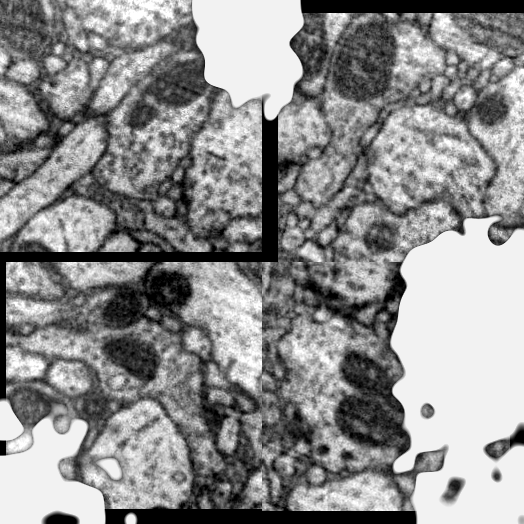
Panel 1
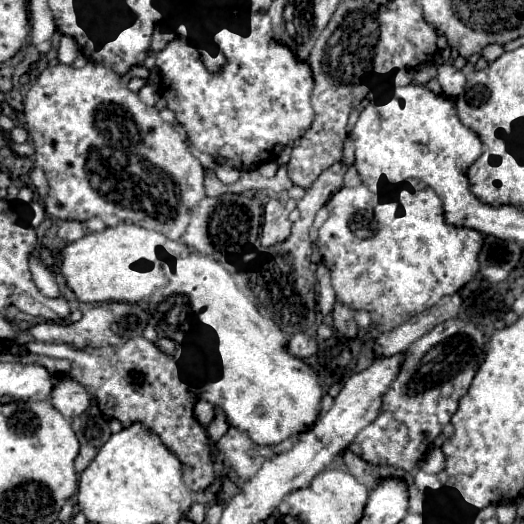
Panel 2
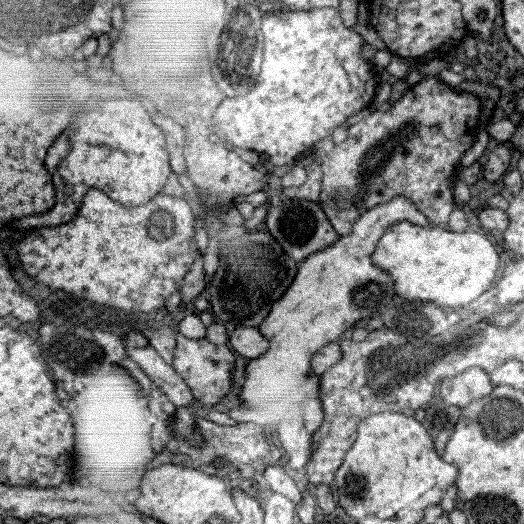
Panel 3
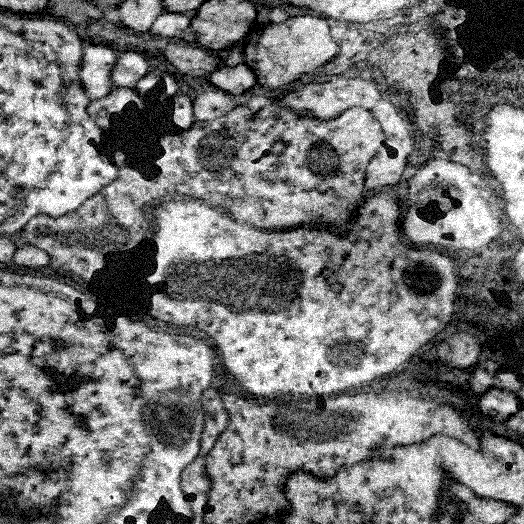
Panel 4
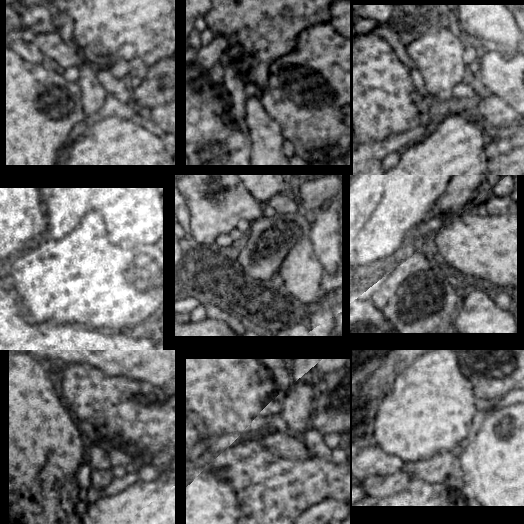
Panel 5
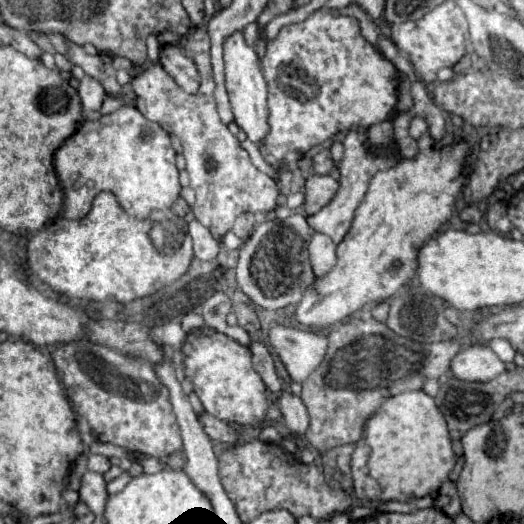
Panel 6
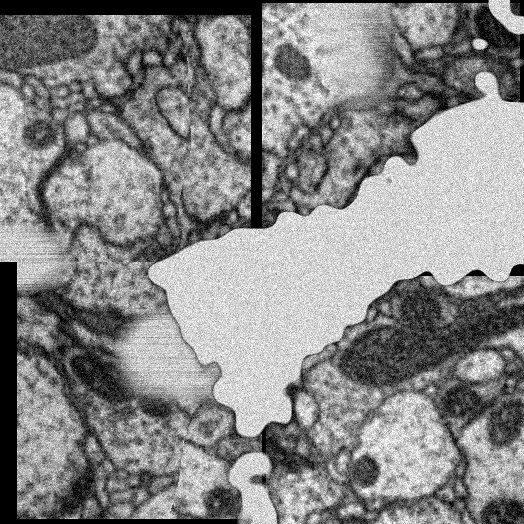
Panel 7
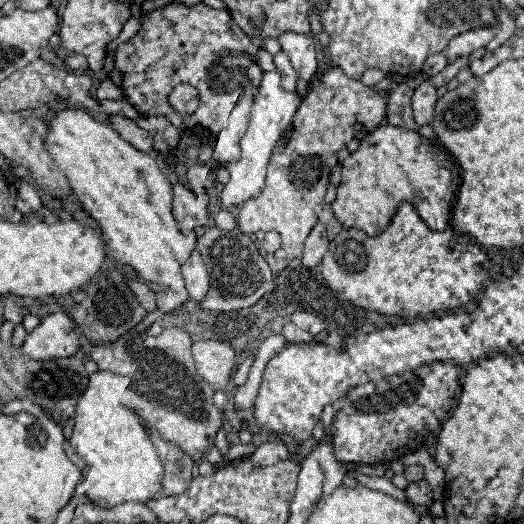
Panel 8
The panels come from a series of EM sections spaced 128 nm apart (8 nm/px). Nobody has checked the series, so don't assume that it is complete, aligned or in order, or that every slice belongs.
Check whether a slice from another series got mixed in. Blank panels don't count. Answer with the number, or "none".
4

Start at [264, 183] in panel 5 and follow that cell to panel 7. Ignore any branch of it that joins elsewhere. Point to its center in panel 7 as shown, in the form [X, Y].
[226, 51]

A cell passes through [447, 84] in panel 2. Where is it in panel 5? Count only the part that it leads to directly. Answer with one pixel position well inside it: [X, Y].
[94, 96]

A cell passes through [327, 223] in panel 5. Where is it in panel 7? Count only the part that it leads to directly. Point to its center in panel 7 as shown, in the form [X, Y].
[366, 136]

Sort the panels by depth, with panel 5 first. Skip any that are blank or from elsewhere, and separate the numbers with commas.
5, 8, 6, 7, 3, 1, 2

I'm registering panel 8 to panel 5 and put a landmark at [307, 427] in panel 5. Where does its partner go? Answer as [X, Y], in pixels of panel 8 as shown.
[232, 439]

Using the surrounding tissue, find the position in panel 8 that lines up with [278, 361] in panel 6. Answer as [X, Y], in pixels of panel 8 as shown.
[239, 374]

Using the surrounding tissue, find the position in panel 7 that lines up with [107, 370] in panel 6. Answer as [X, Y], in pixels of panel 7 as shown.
[122, 385]

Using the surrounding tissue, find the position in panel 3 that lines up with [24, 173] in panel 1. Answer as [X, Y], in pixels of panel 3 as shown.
[236, 445]

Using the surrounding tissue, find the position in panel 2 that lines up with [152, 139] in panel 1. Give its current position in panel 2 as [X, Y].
[415, 411]

